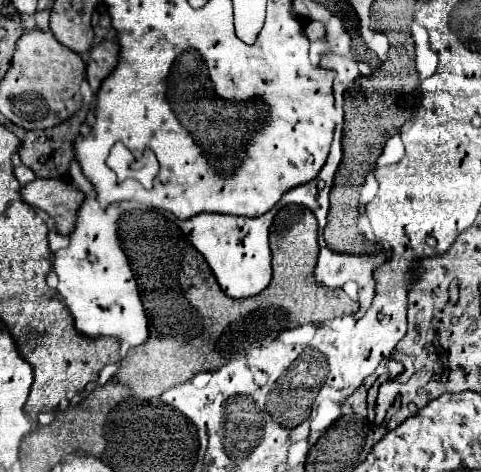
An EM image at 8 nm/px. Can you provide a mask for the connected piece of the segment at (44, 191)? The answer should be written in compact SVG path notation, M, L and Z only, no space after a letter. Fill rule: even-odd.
M36 179L22 187L22 199L28 205L46 211L56 221L58 233L70 235L76 223L74 217L78 217L78 209L84 201L84 193L62 179Z

